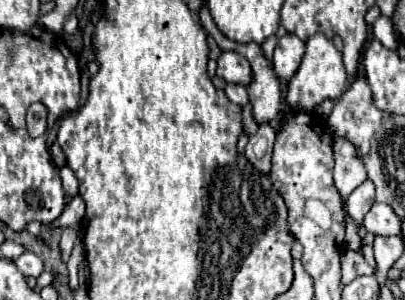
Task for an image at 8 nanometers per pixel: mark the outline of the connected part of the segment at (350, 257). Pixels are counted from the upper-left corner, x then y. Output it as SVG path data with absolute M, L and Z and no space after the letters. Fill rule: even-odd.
M352 250L341 254L340 263L342 284L352 282L352 280L354 280L356 276L360 276L360 274L370 274L370 272L374 272L374 270L364 262L364 256L360 256L358 252L352 252Z

